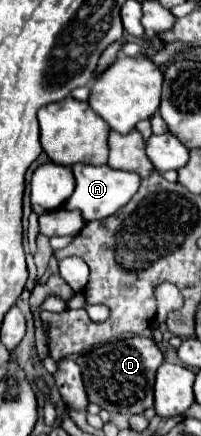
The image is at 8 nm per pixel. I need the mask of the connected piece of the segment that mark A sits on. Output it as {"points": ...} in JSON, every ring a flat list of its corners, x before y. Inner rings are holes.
{"points":[[74,164,74,178,76,178,76,190,74,194,66,200,64,208,66,210,80,210,84,214,84,220,104,220,112,216,116,210,126,206,132,196,136,194,140,186,140,176,134,172,126,170,114,170,108,164,104,166,90,166,90,164]]}

